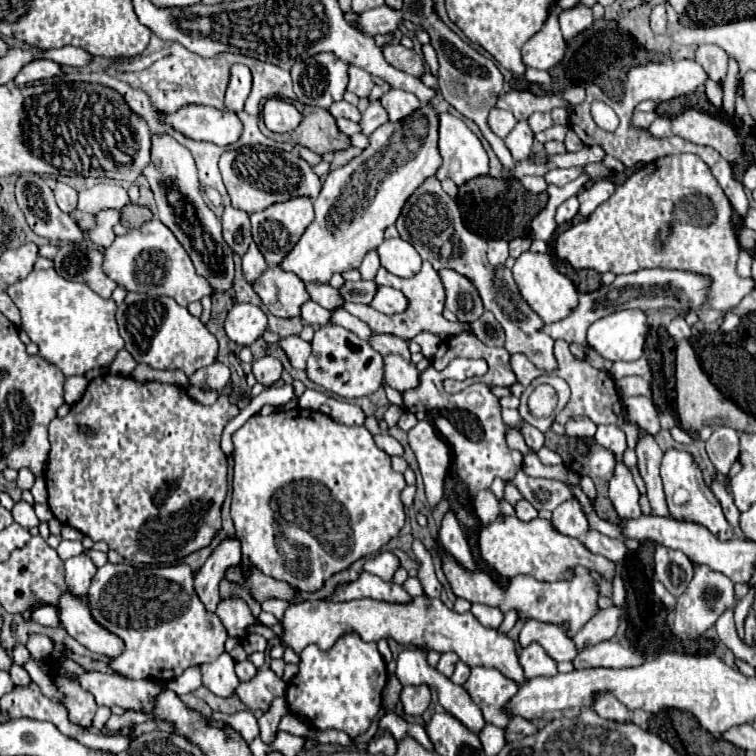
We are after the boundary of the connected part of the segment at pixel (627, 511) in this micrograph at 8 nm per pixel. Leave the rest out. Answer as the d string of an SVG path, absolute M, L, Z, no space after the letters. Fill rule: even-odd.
M618 462L614 468L614 476L610 480L610 500L618 512L620 518L638 518L640 504L638 504L640 492L632 480L632 472Z

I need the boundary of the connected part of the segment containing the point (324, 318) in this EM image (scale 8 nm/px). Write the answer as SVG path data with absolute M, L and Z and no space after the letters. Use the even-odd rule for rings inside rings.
M308 300L304 306L302 306L302 316L300 316L304 322L308 324L318 324L318 326L324 326L330 322L332 318L332 310L326 310L322 306L318 306L316 302Z

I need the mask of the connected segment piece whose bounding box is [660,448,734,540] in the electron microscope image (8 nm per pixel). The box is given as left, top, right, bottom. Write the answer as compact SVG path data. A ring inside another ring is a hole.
M674 448L668 450L668 452L664 452L660 474L662 474L664 494L666 494L666 502L668 502L668 510L670 510L670 516L672 518L698 522L698 524L706 526L720 540L732 540L734 538L734 532L732 532L728 520L724 518L724 512L720 508L720 502L714 498L714 494L710 492L710 488L704 484L702 472L694 464L694 460L692 460L692 456L688 452L674 450ZM676 494L686 494L686 498L680 502L680 500L676 500Z

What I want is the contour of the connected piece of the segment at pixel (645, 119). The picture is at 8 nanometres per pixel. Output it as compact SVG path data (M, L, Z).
M634 112L632 126L634 128L648 128L654 118L656 118L656 112Z

